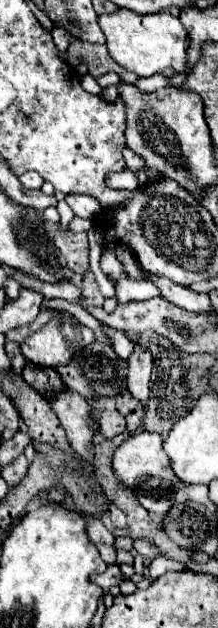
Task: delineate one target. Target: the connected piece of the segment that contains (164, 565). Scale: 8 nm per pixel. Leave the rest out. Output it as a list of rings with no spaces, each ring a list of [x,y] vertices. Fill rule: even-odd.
[[[156,557],[150,563],[150,581],[154,583],[158,577],[162,577],[168,571],[186,571],[186,567],[174,559],[166,559],[166,557]]]

